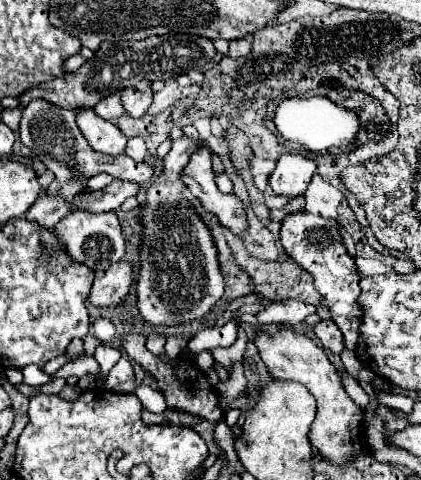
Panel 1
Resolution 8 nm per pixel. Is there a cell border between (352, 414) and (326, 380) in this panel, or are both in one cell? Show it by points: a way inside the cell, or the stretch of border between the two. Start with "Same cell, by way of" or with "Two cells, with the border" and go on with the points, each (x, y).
Same cell, by way of (332, 403)

